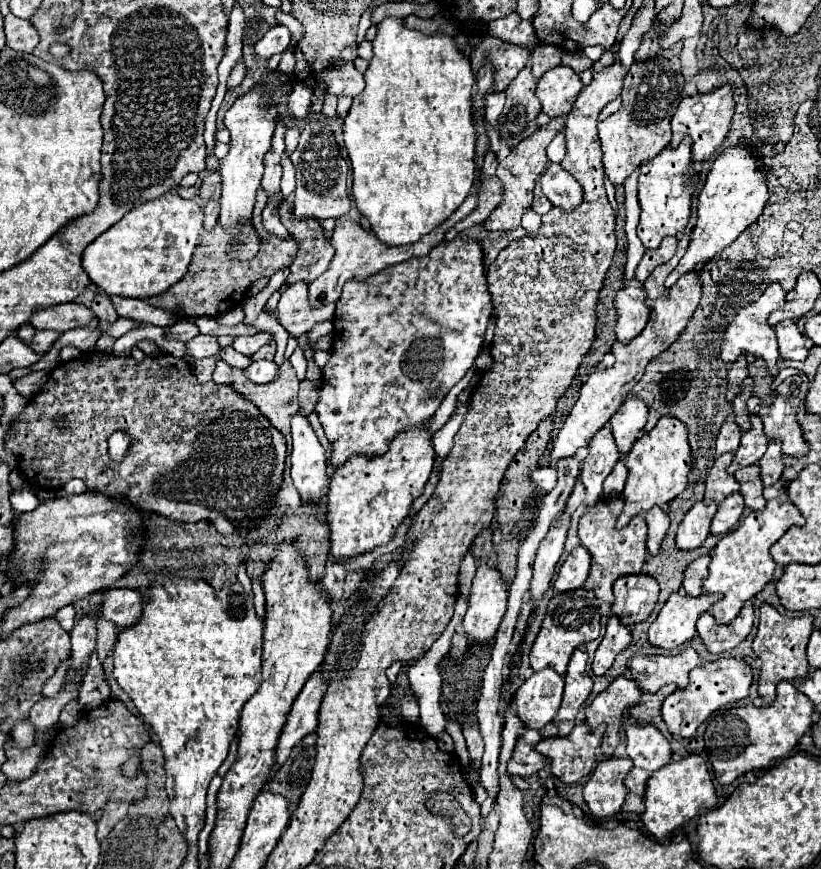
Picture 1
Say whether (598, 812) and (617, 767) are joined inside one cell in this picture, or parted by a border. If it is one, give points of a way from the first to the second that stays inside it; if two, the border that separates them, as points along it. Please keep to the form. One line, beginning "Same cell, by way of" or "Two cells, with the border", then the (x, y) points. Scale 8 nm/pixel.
Same cell, by way of (603, 813), (615, 805)

